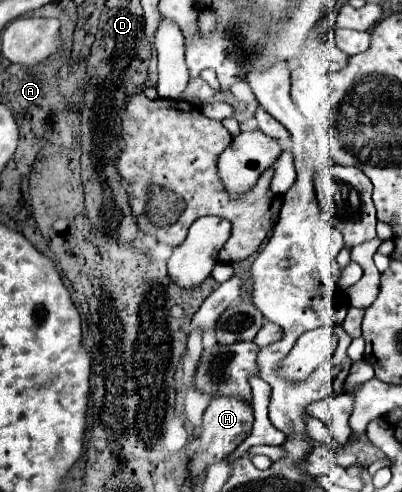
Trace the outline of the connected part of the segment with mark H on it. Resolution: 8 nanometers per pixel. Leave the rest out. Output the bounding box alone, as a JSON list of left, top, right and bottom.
[188,396,254,476]

